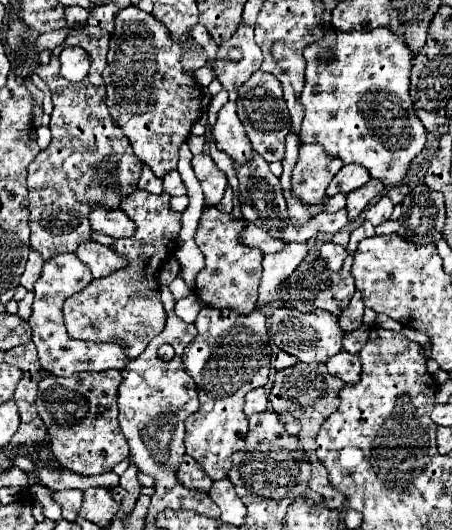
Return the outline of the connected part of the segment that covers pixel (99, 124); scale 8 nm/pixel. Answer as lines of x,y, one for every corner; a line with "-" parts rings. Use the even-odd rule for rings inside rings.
84,26
76,28
70,32
70,36
60,44
58,48
52,50
52,58
48,64
38,64
36,74
48,84
52,92
52,120
50,120
50,130
52,130
52,140
48,148
40,150
40,154
32,160
28,166
28,200
30,200
30,244
32,248
44,258
50,260
58,254
64,252
76,252
76,248
88,240
92,240
92,228
88,222
88,216
92,208
102,206
104,210
116,210
120,206
120,200
136,190
142,162
134,156
132,146
128,138
124,138
124,132
112,122
108,108
104,106
104,80
102,80
102,70
106,66
106,52
108,52
108,42
110,34
102,28
96,26
-
68,46
80,46
88,52
90,56
90,70
88,76
82,82
70,82
62,78
60,74
60,52

